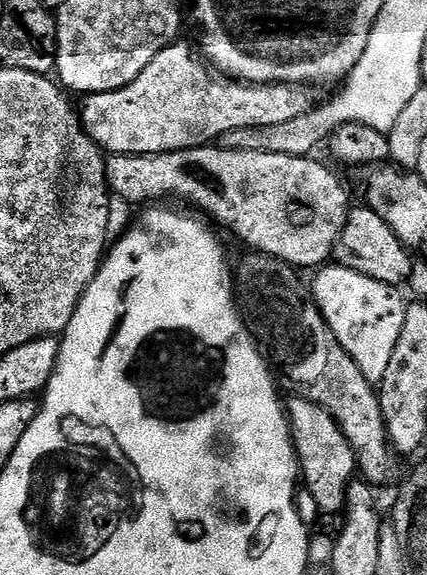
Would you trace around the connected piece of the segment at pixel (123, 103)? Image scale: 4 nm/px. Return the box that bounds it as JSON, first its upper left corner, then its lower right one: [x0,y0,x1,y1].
[82,41,317,155]

